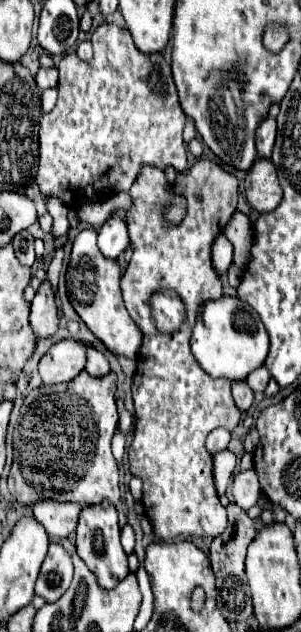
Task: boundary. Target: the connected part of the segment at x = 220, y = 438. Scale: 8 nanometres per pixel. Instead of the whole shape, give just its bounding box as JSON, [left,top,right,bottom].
[207,428,231,455]

